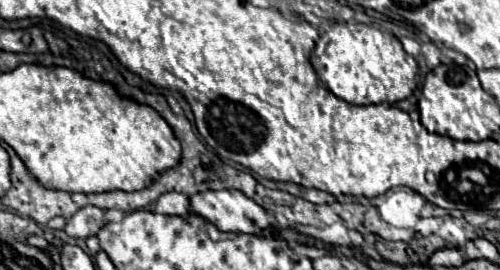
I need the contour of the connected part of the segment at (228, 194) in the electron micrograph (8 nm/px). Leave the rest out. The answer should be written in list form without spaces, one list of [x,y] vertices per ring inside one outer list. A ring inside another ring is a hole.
[[[207,190],[191,198],[191,210],[213,222],[221,232],[257,234],[277,220],[239,190]]]

